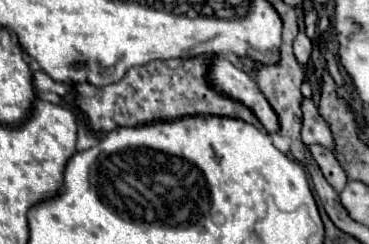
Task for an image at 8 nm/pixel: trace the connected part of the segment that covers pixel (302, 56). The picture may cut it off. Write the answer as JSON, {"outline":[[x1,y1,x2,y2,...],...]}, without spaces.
{"outline":[[299,18,299,34,297,34,297,38,295,38,295,42,293,42,293,48,295,48,295,58,297,58,297,62,303,66,303,68,307,68,307,64,309,64,309,58,311,58,311,40,305,36,305,26,303,26,303,18]]}

